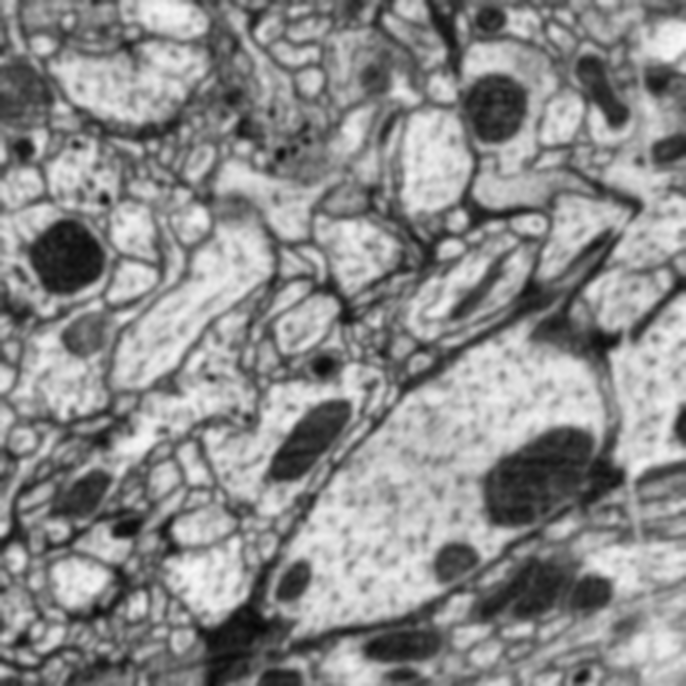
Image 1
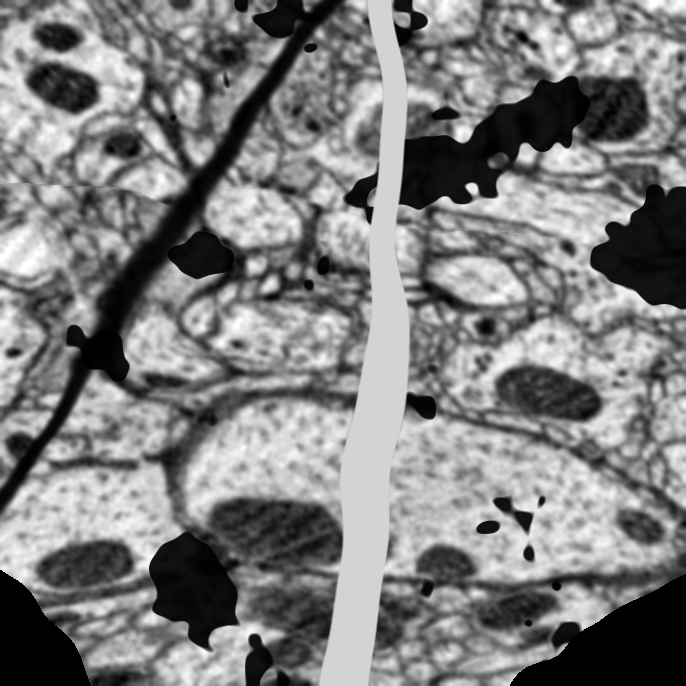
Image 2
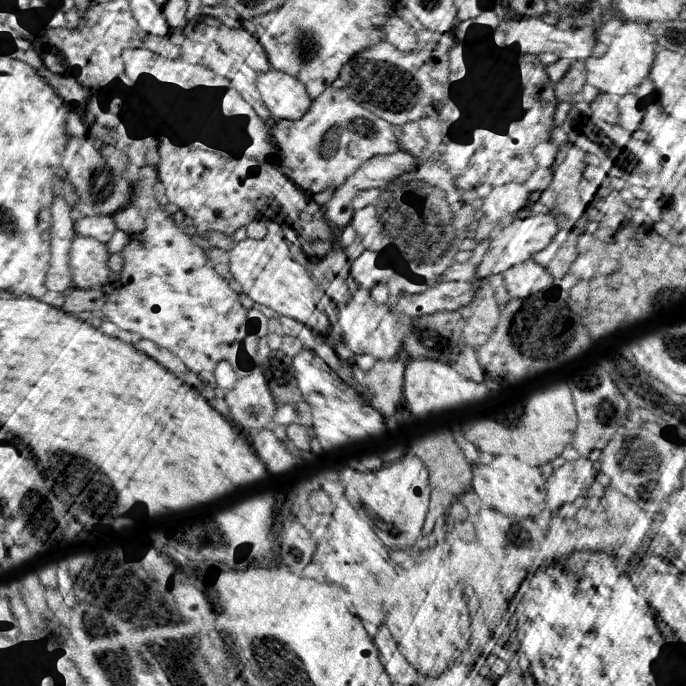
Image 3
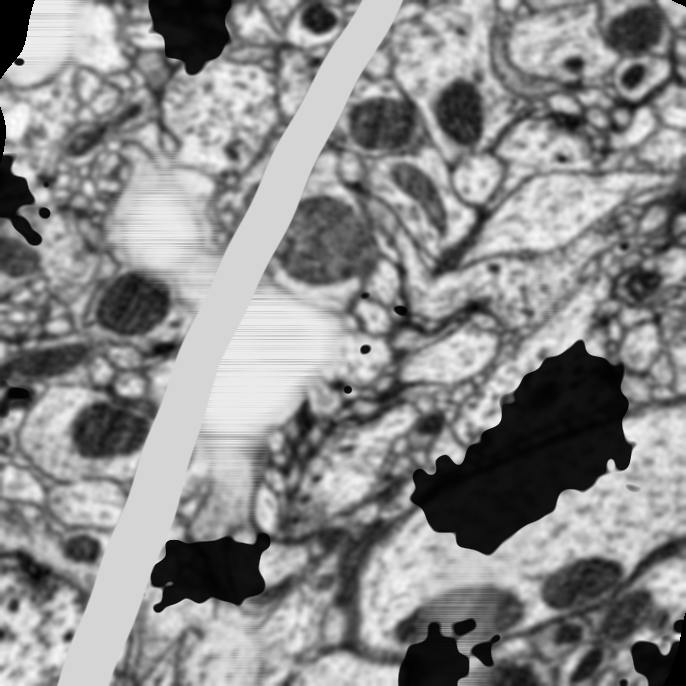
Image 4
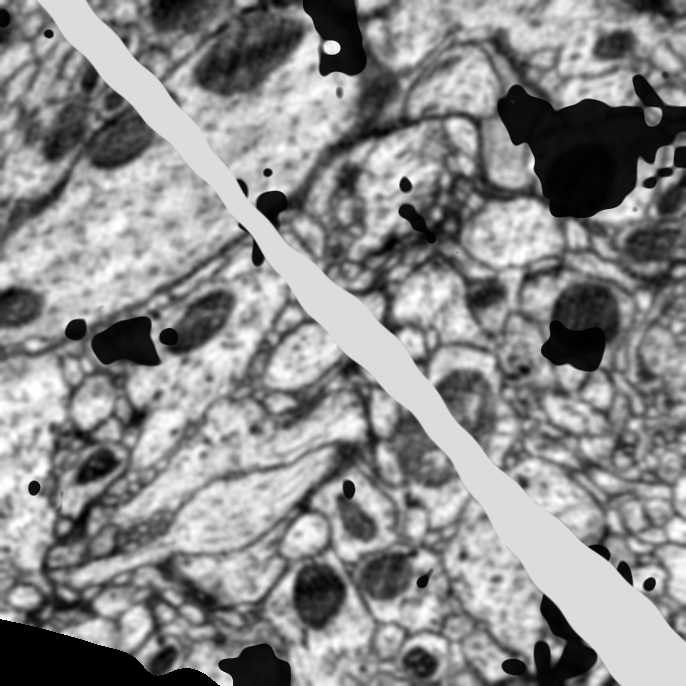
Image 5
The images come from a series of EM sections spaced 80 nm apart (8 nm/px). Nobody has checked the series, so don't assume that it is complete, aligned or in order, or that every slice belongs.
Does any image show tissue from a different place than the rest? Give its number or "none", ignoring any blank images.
none

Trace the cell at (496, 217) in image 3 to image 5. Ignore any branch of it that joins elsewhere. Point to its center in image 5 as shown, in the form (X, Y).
(535, 446)

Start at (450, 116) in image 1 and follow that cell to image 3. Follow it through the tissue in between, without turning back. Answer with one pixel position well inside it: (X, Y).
(441, 399)

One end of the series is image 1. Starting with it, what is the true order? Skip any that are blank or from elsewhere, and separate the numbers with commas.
1, 2, 5, 4, 3

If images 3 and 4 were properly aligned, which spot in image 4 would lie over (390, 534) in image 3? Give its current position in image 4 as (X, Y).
(264, 600)

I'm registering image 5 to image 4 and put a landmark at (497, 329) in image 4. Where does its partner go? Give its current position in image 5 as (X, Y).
(260, 395)

